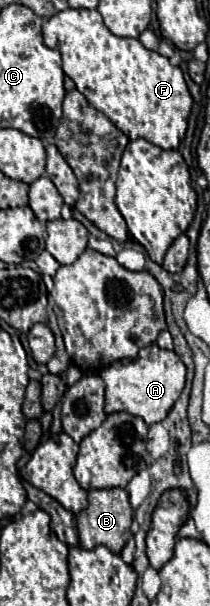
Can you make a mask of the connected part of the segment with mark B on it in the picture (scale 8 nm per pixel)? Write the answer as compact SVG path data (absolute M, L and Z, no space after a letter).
M123 488L111 490L91 490L89 506L77 514L77 530L79 530L79 546L85 550L93 550L95 546L107 546L111 552L119 554L127 544L127 528L133 522L133 508L129 504L129 496Z

